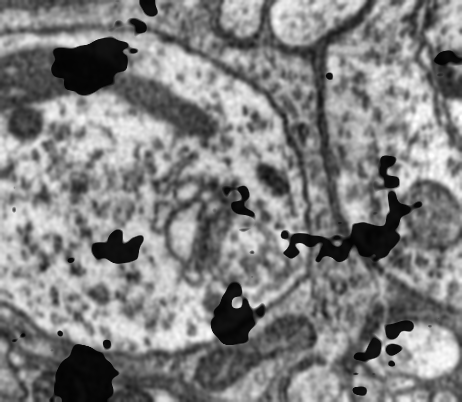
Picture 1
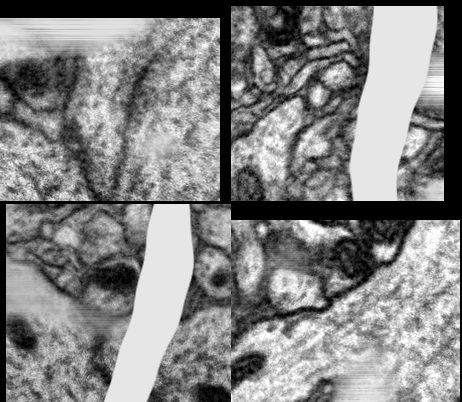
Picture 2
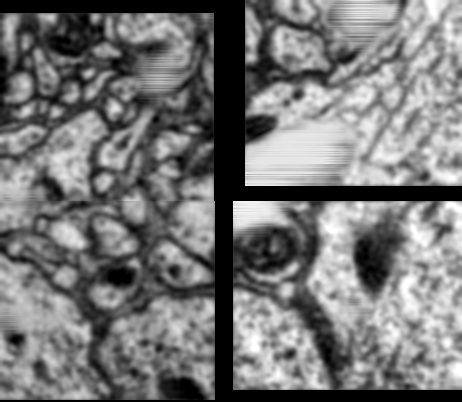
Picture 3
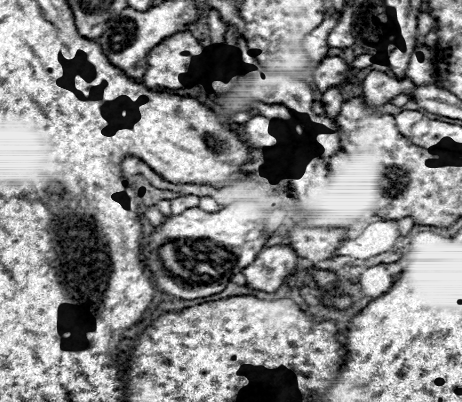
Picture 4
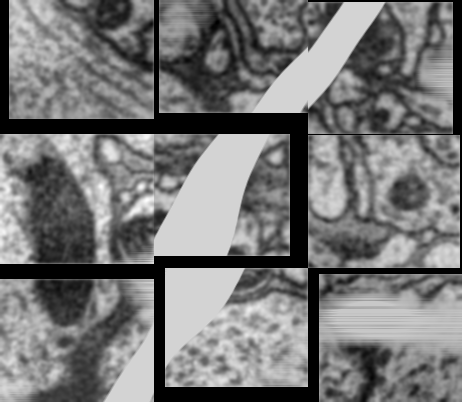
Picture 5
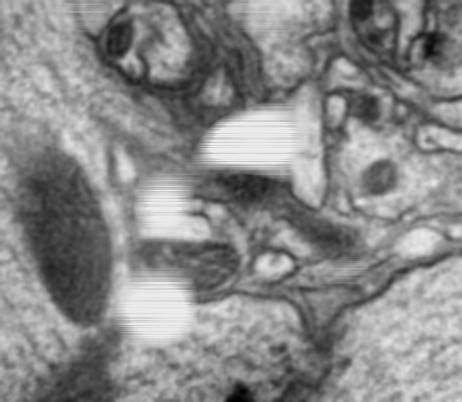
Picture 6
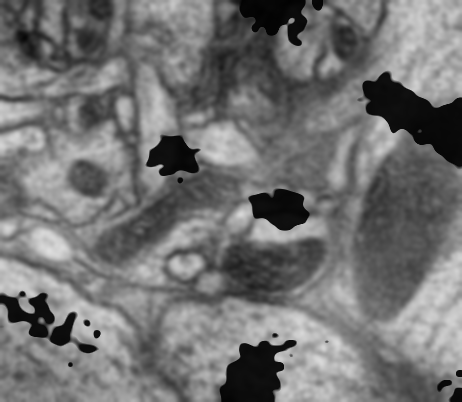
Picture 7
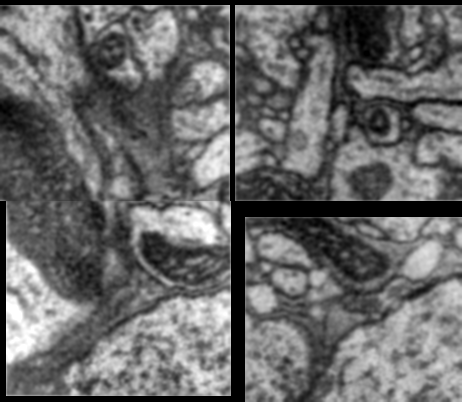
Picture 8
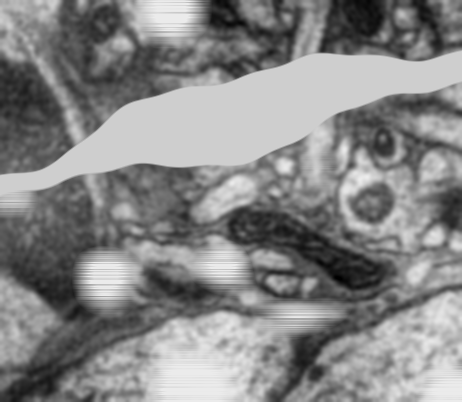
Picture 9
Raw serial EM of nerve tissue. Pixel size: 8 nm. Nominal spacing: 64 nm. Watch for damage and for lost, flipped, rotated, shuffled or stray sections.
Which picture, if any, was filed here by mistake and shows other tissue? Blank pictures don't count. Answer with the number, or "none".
1

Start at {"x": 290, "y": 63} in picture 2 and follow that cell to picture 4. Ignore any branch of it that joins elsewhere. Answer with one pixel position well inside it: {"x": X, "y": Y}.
{"x": 379, "y": 89}

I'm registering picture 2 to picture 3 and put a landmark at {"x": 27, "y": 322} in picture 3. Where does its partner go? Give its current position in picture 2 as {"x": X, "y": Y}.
{"x": 36, "y": 326}

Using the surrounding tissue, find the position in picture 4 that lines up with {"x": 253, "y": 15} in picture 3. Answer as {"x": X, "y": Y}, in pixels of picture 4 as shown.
{"x": 222, "y": 31}

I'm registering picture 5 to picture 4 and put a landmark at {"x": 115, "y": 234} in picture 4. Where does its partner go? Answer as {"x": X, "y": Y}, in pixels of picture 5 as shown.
{"x": 97, "y": 219}

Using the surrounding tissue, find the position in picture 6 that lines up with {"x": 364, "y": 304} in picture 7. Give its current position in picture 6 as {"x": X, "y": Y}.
{"x": 97, "y": 304}

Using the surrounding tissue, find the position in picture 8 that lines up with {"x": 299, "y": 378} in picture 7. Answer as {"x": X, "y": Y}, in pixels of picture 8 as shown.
{"x": 168, "y": 372}

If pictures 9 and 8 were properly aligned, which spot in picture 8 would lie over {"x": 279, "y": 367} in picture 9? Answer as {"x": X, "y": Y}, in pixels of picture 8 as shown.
{"x": 291, "y": 378}

